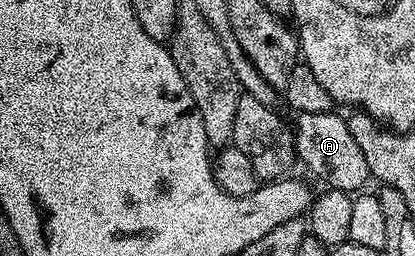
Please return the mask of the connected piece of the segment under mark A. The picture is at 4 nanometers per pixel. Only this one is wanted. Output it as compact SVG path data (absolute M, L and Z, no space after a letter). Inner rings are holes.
M331 110L323 112L305 112L299 114L293 122L295 135L295 153L300 163L307 165L311 174L316 174L323 186L333 190L359 192L369 182L371 173L369 164L365 164L365 155L357 145L357 140L349 133L349 124L344 115L335 114Z

